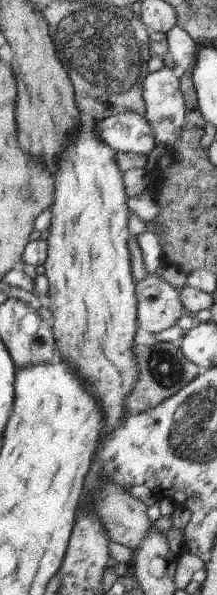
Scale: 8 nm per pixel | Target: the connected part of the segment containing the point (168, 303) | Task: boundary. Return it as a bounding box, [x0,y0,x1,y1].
[137,274,185,335]

